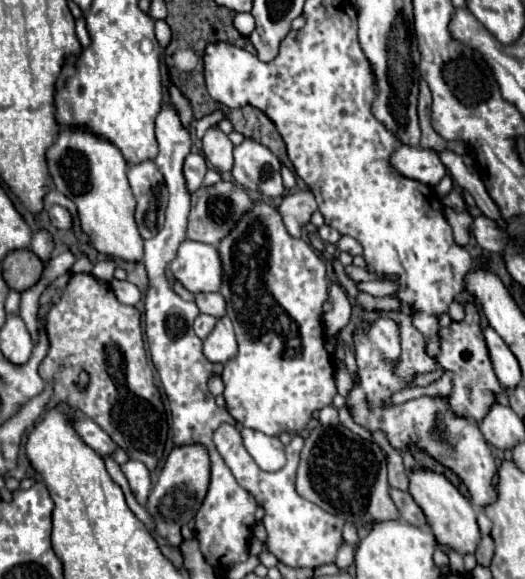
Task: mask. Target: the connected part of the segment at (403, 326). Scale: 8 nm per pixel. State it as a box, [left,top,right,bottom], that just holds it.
[388,312,438,380]

